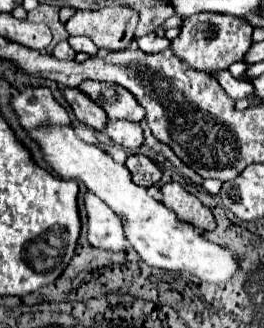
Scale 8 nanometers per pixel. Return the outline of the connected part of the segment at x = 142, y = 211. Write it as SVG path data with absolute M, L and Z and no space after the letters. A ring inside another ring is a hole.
M50 127L48 131L36 129L30 131L30 137L40 143L48 165L64 179L80 179L86 187L100 197L116 215L122 217L126 227L126 237L138 255L152 267L166 271L188 271L206 283L230 283L230 279L242 271L240 255L222 247L218 243L206 241L192 223L182 223L174 211L170 211L162 201L156 201L148 195L146 187L136 185L130 179L130 171L124 165L116 163L106 151L96 145L80 141L72 127Z

